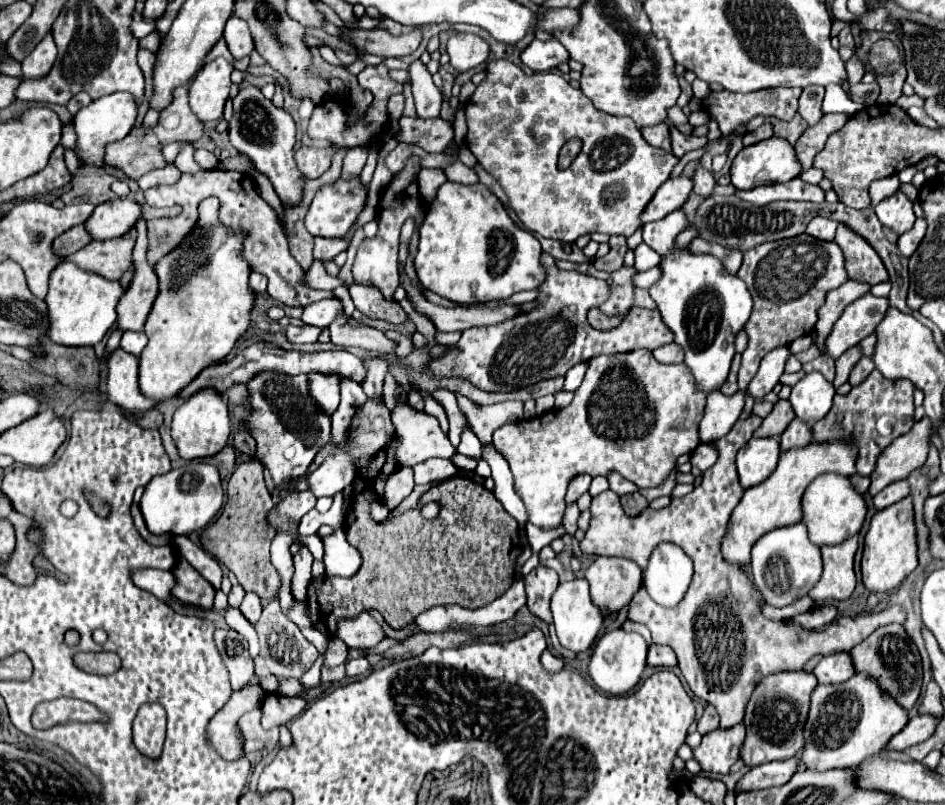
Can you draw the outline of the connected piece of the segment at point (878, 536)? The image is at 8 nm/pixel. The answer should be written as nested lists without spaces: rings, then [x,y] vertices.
[[[910,496],[878,510],[872,520],[870,528],[864,536],[864,556],[862,556],[862,582],[870,592],[890,592],[900,586],[900,582],[918,566],[916,556],[916,528],[914,528],[914,510]]]

